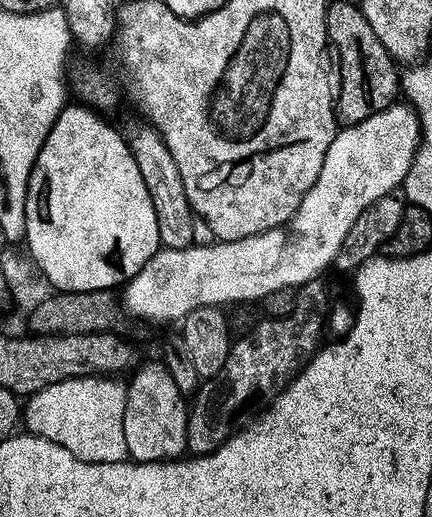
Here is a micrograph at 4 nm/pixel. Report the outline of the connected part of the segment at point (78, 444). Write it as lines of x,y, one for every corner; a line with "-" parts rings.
79,376
46,386
46,390
27,397
22,408
23,427
33,436
66,446
70,454
89,464
100,460
127,460
126,434
122,434
126,388
120,382
107,376

